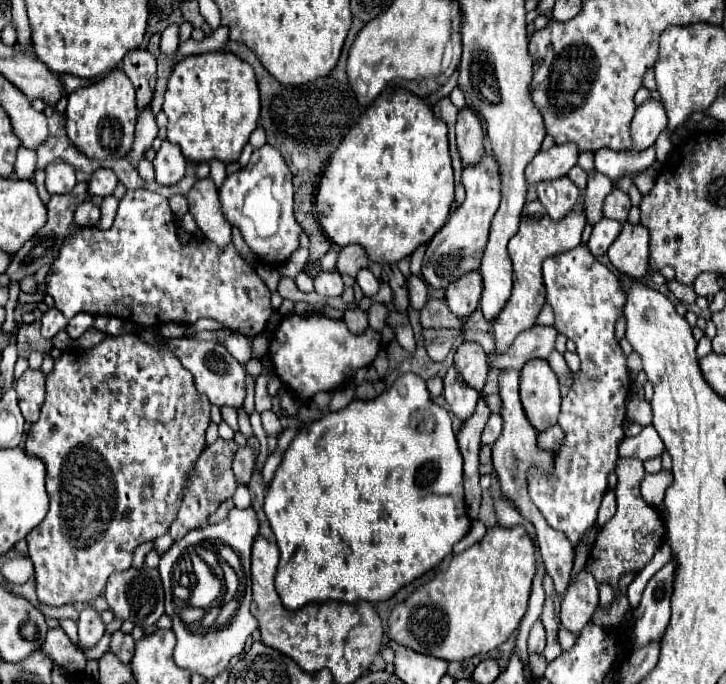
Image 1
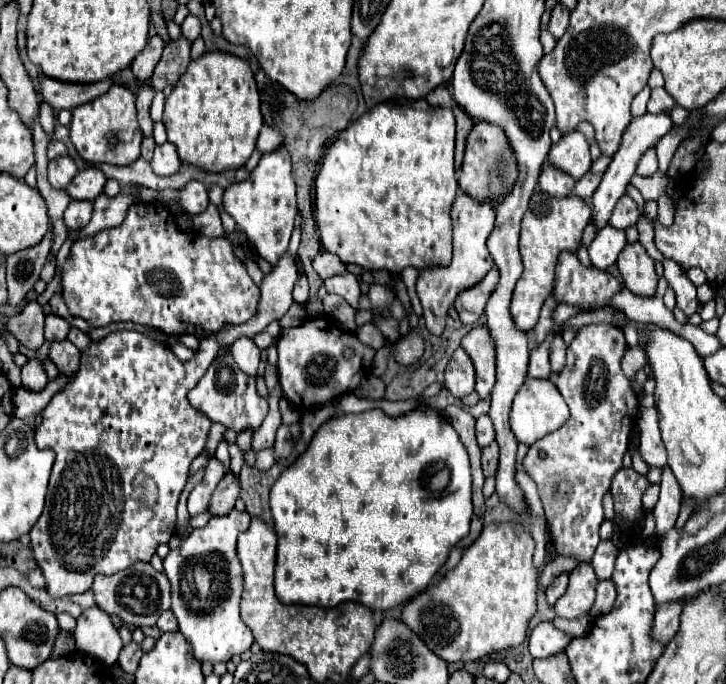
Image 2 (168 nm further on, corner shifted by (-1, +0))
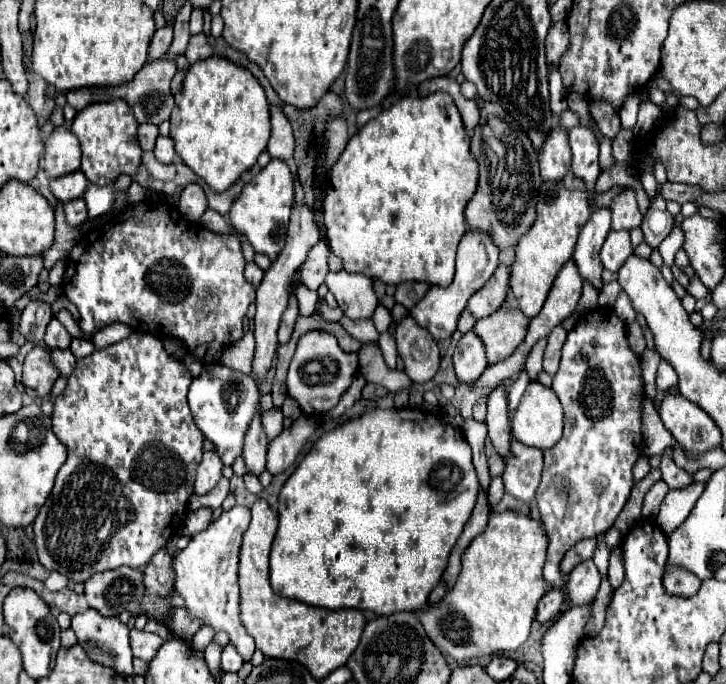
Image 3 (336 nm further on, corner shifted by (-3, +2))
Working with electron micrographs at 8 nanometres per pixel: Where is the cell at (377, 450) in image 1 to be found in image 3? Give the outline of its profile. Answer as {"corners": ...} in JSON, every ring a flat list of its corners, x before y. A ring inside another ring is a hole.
{"corners":[[373,410,367,414,361,414,335,430,325,432,315,446,309,450,309,454,299,462,297,470,289,476,289,480,283,484,279,494,279,530,275,534,275,542,271,548,271,586,279,596,287,596,311,606,323,606,331,610,339,608,361,608,371,610,379,616,389,616,399,610,419,610,427,604,429,592,439,584,445,566,447,556,457,542,457,538,463,532,463,526,467,524,471,510,475,506,479,480,475,474,475,466,471,460,471,448,465,440,465,434,461,428,455,428,447,424,441,418,431,416,427,420,427,414,413,414,405,416,401,410]]}

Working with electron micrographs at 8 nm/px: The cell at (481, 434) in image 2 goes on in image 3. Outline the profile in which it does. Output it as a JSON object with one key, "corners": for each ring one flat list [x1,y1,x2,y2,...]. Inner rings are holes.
{"corners":[[467,418,463,422,463,430,465,430,467,442,473,450,473,462,475,462,475,468,477,468,479,484,487,490,489,480,491,480,491,476,487,474,487,462,485,462,485,452,483,452,483,444,485,444,485,438,487,438,487,428,485,428,485,424,481,424,473,418]]}

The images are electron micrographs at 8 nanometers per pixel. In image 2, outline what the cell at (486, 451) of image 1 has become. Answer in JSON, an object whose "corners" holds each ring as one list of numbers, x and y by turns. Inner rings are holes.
{"corners":[[491,442,487,448,483,448,483,474,487,478,495,476,497,460,499,460,499,446,497,446,497,442]]}

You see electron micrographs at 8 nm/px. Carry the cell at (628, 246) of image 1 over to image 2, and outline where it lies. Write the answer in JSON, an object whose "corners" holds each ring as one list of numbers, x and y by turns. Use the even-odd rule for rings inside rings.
{"corners":[[639,242,625,246,625,250,619,254,617,266,623,278,623,286,635,296,653,298,657,294,655,262]]}

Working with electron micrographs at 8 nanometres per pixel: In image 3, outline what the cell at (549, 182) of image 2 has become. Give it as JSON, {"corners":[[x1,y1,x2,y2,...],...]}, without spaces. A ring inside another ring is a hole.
{"corners":[[553,128,549,140,539,152,541,178,547,182,561,182,571,170,571,150,567,142,567,130]]}

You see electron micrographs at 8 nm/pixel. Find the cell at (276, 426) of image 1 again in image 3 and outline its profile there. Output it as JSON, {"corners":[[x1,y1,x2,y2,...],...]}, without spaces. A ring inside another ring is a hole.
{"corners":[[275,406,271,410,261,410,261,428,267,440,273,440,273,436,279,436,283,430,283,410]]}

